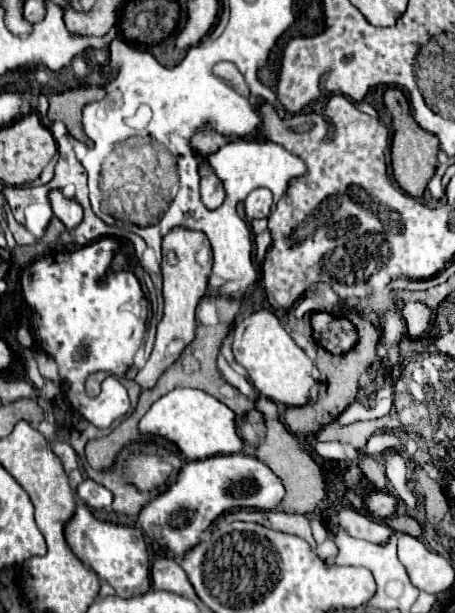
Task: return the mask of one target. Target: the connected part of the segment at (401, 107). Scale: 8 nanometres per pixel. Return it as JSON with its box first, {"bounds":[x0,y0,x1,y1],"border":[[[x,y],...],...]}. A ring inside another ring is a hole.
{"bounds":[384,89,438,199],"border":[[[388,89],[384,95],[384,103],[392,113],[392,125],[394,125],[394,137],[392,137],[392,171],[398,185],[412,197],[420,199],[424,197],[426,185],[432,179],[436,167],[438,167],[438,137],[430,135],[428,131],[422,131],[418,123],[414,123],[414,117],[410,113],[406,97],[398,89]]]}

